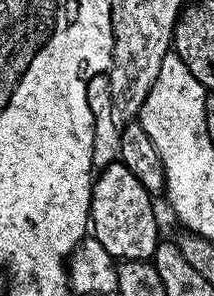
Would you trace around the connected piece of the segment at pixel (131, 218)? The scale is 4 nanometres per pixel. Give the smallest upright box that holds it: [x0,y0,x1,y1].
[90,161,160,261]

